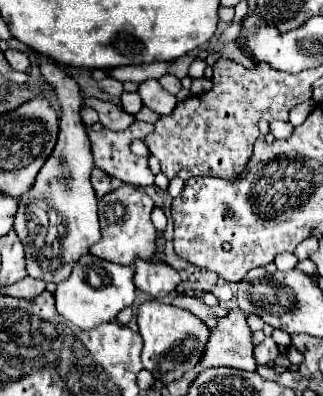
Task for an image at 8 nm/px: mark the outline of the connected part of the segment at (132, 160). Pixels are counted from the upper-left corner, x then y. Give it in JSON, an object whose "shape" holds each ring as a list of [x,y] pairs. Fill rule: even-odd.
{"shape":[[[138,120],[122,132],[112,132],[112,130],[106,130],[106,128],[102,128],[98,132],[88,130],[88,138],[90,138],[90,144],[92,144],[92,156],[94,156],[94,166],[100,168],[102,172],[106,172],[108,176],[120,180],[120,182],[126,182],[126,184],[132,184],[132,186],[138,186],[138,188],[152,186],[154,184],[154,174],[150,172],[146,158],[136,158],[130,152],[130,142],[136,140],[136,138],[144,140],[150,132],[154,132],[154,124],[138,122]]]}

